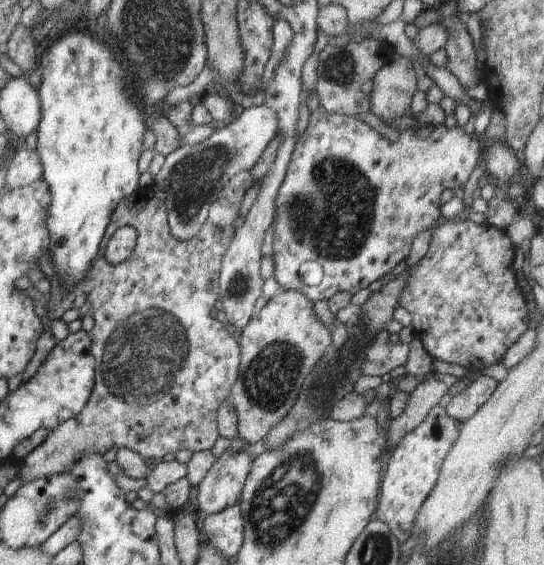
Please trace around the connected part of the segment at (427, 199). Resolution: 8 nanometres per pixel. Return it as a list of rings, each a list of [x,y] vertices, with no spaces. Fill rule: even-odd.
[[[322,106],[311,112],[309,126],[302,136],[298,137],[288,170],[280,187],[276,199],[275,236],[273,236],[273,259],[275,262],[275,281],[283,290],[297,290],[301,292],[313,304],[316,301],[329,301],[339,292],[355,295],[359,290],[367,289],[372,282],[375,282],[386,275],[390,275],[398,264],[406,261],[412,249],[412,240],[415,235],[426,229],[433,229],[443,220],[439,209],[439,197],[445,189],[465,187],[473,170],[475,170],[479,158],[482,157],[482,139],[477,135],[467,135],[458,127],[447,128],[444,126],[429,125],[423,127],[407,128],[400,131],[399,139],[391,144],[379,132],[376,132],[363,120],[350,115],[335,115],[327,113]],[[315,262],[323,270],[323,278],[319,284],[307,284],[301,276],[303,264]]]

